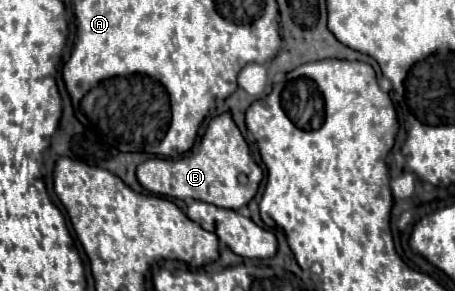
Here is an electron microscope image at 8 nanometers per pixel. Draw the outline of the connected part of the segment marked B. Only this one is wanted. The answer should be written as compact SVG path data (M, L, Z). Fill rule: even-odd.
M223 112L209 122L201 138L201 146L195 154L181 156L181 160L151 158L137 166L137 178L143 188L157 196L181 200L193 198L209 204L219 204L219 208L239 210L255 196L263 178L263 170L253 160L249 146L241 136L241 130L233 122L231 112Z

